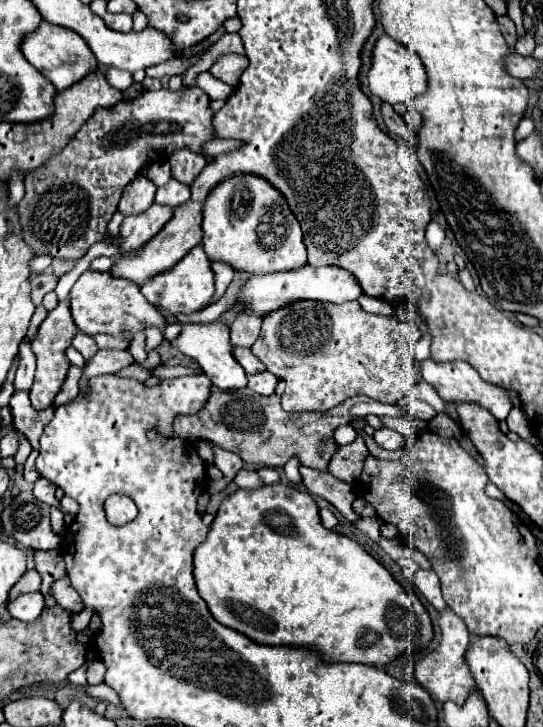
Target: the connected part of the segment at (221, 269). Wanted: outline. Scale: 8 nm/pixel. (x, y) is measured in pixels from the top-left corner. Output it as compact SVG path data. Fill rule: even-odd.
M212 262L211 268L214 272L216 291L208 305L214 304L224 295L235 273L233 268L224 262Z

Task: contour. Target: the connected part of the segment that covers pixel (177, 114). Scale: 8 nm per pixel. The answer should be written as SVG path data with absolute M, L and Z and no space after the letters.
M162 88L158 92L146 90L140 98L122 100L112 108L98 108L60 154L26 174L26 196L18 204L18 214L28 246L32 246L38 256L50 254L54 258L80 260L94 242L106 238L106 226L118 208L124 188L140 174L142 168L158 162L158 156L172 154L182 146L202 154L202 144L214 138L212 110L208 104L210 100L200 88L182 88L178 92Z

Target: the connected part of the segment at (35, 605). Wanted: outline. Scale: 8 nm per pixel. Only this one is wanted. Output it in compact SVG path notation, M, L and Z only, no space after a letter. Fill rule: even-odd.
M40 592L22 594L22 596L18 596L16 600L8 602L6 608L8 608L8 612L12 614L12 618L30 622L30 620L34 620L36 616L40 616L40 612L44 610L44 596L42 596Z

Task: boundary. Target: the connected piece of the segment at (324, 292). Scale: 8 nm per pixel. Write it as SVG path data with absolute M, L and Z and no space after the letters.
M304 266L300 270L290 270L290 272L278 272L278 274L266 274L266 276L248 276L244 286L240 288L234 304L240 304L242 310L252 310L260 318L266 318L274 310L284 308L284 306L298 302L298 300L318 300L318 302L342 304L348 300L358 300L360 294L362 294L360 284L346 270L340 270L338 266L324 266L324 268Z

